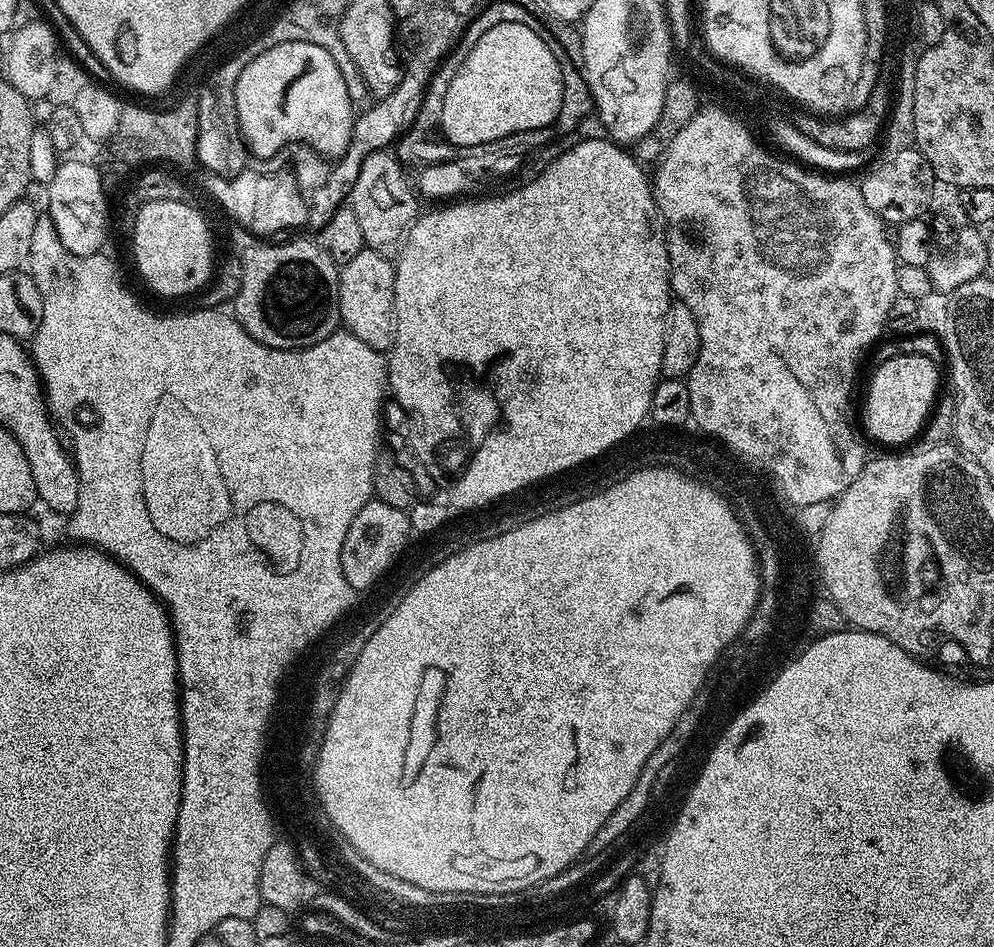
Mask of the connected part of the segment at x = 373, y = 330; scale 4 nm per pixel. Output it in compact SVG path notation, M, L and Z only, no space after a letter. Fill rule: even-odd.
M363 247L350 262L340 268L338 310L340 323L366 346L387 353L395 338L394 274L395 263L389 257Z

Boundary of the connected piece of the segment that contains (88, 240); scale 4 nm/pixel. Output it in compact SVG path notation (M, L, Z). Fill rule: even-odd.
M69 158L57 163L56 173L46 184L48 208L46 214L52 220L56 236L67 252L75 256L94 256L104 244L104 231L108 228L108 204L104 201L106 187L98 185L93 168L84 161Z

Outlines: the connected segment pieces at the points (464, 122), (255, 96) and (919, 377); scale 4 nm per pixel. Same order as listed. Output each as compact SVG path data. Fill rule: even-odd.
M504 20L501 25L493 26L490 30L486 30L486 34L482 34L482 38L478 38L478 42L474 42L474 46L470 50L470 54L462 57L460 68L454 74L454 82L450 82L450 90L446 90L445 106L442 109L439 131L445 137L449 136L480 136L476 138L493 138L502 135L514 134L515 131L530 131L535 128L545 128L557 123L557 116L562 106L563 82L562 70L558 66L558 58L554 58L553 51L546 46L546 42L542 42L529 26L522 26L520 22L510 22Z
M282 42L254 58L238 78L235 106L240 135L256 158L272 156L287 144L307 146L324 158L340 158L351 141L354 105L346 90L346 79L342 78L334 58L322 46L314 46L314 42Z
M895 356L886 362L876 364L873 369L872 377L868 380L868 393L864 396L863 431L868 431L880 444L892 444L888 446L904 446L915 441L915 436L919 434L920 427L927 422L928 411L936 400L936 391L940 388L941 369L934 362L930 362L930 358L921 356Z

